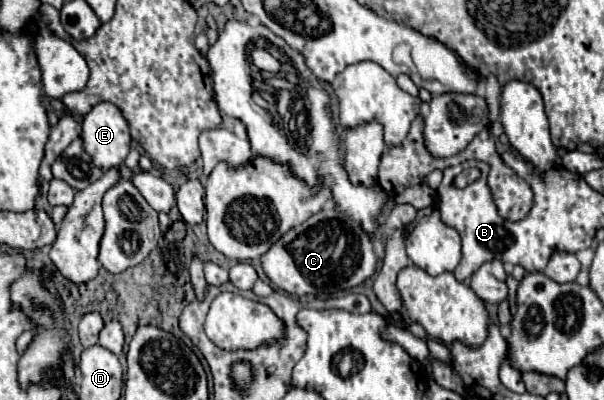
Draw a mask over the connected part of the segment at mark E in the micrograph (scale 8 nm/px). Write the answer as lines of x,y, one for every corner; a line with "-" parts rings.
98,103
84,117
84,151
104,171
122,165
130,151
130,127
122,111
110,103

